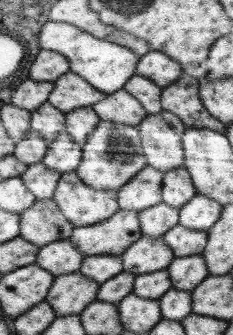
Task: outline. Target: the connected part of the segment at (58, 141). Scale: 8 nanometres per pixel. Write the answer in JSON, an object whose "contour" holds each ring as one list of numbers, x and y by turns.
{"contour":[[64,131,60,132,53,143,48,145,41,163,48,167,47,169,54,169,62,175,74,172,81,163,81,158,81,148]]}

